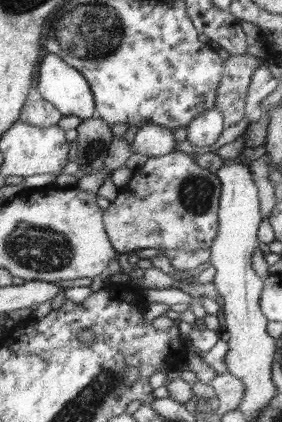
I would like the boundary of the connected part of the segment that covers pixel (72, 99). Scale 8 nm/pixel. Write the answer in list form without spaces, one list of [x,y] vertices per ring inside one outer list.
[[[48,53],[38,67],[38,82],[36,83],[40,96],[52,103],[54,107],[63,115],[73,115],[82,120],[97,116],[95,109],[95,99],[90,85],[86,79],[70,65],[67,65],[60,57],[54,53]]]

